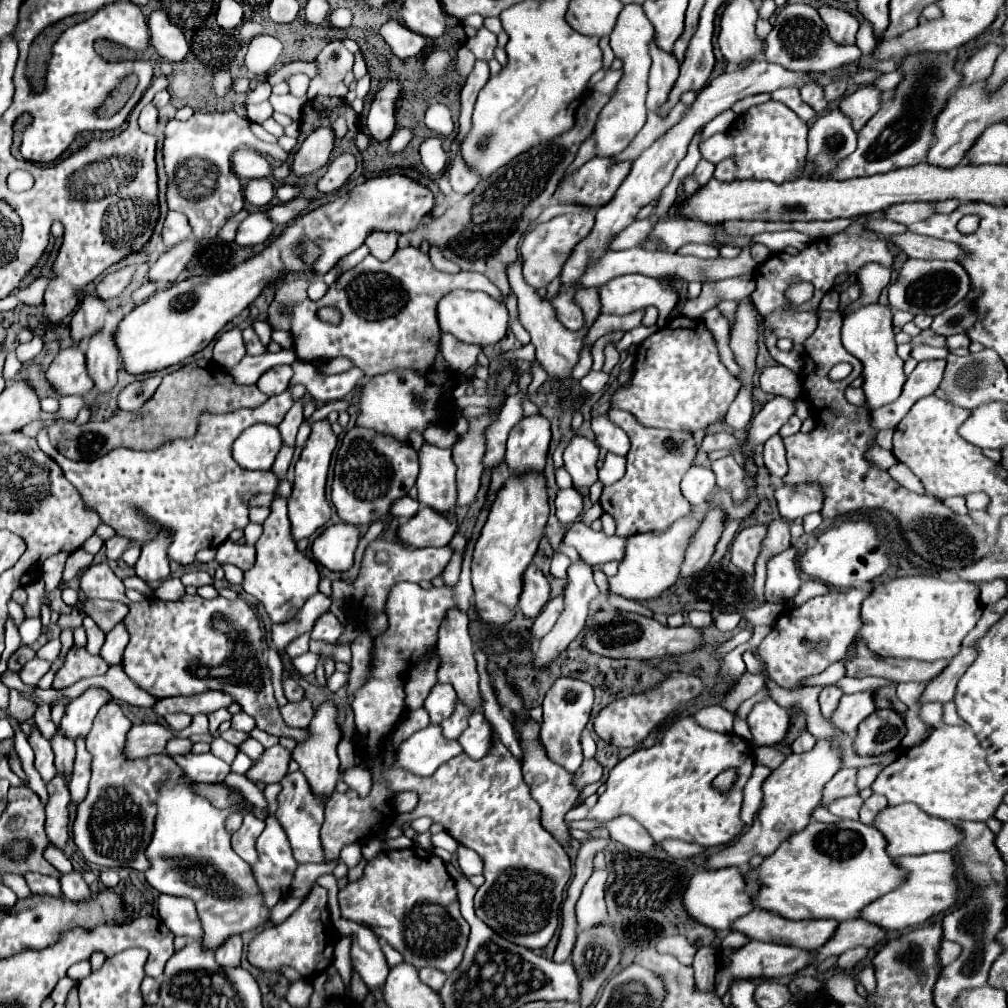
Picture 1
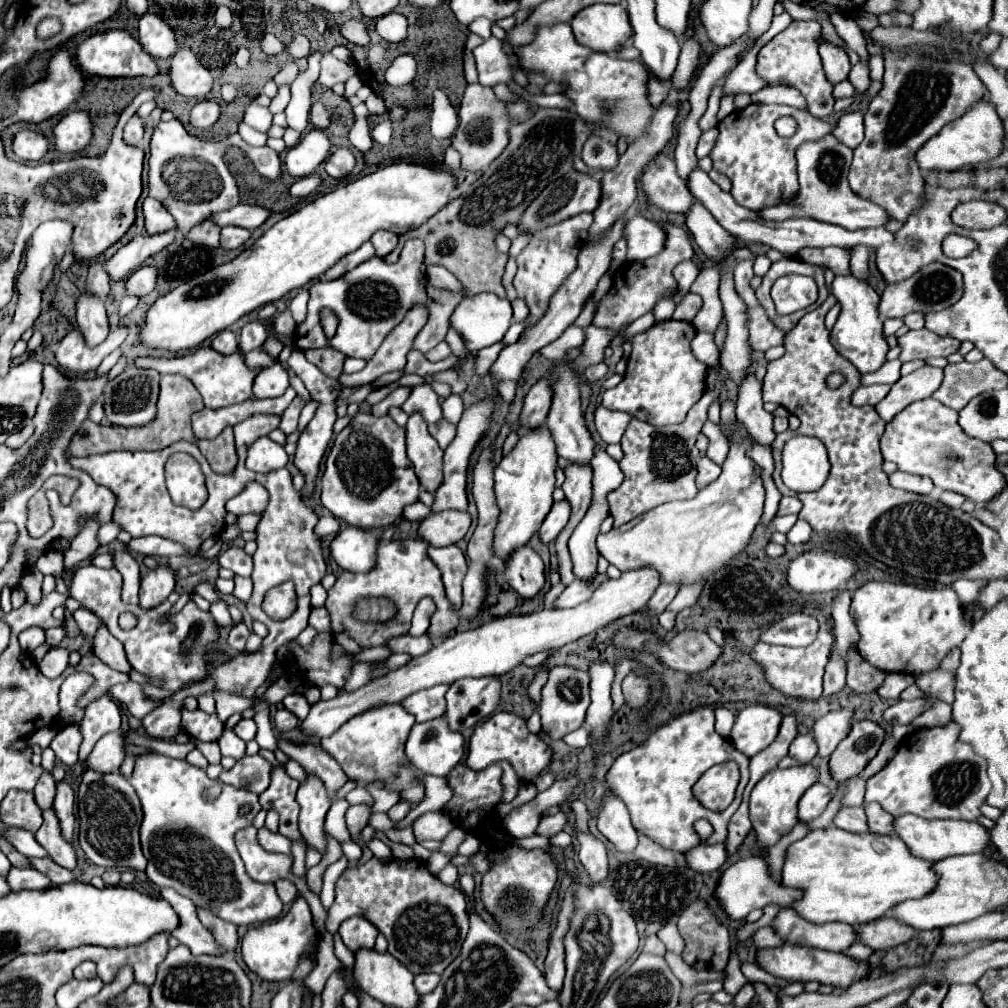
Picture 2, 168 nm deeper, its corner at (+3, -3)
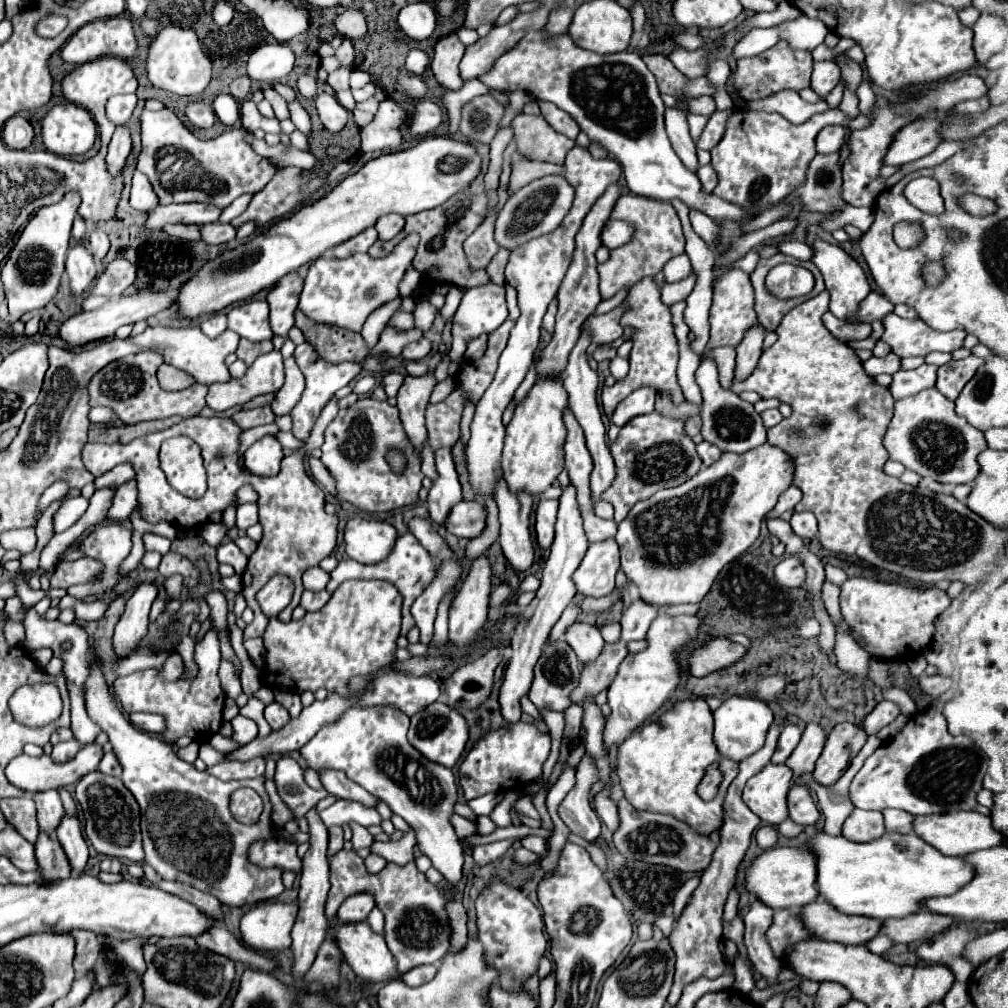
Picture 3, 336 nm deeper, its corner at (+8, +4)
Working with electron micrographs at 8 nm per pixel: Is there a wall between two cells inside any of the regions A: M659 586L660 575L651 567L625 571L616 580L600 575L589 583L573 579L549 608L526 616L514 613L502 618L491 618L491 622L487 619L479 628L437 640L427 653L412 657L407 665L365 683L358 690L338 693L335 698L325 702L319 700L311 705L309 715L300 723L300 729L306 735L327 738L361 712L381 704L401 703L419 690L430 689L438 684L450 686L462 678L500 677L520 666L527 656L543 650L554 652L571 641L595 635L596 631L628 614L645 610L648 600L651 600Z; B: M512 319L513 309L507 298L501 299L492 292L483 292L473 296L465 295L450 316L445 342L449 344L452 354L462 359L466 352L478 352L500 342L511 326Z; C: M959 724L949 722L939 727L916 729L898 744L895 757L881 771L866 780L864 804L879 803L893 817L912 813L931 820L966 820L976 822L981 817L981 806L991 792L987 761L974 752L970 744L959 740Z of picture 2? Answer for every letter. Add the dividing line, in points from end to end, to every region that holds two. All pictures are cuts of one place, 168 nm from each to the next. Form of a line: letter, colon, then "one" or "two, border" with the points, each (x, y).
A: two, border (605, 578), (588, 599), (563, 609), (549, 608)
B: two, border (449, 327), (461, 338), (467, 351)
C: one

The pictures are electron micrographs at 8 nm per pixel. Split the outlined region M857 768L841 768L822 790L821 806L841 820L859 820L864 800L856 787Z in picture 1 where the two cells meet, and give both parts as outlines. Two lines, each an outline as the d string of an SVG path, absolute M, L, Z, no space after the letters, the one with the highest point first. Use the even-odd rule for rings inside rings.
M841 768L834 777L827 781L824 790L822 790L821 806L828 807L830 803L859 793L856 787L857 768Z
M858 794L841 797L828 805L827 809L832 815L837 815L841 820L859 820L859 811L864 800Z

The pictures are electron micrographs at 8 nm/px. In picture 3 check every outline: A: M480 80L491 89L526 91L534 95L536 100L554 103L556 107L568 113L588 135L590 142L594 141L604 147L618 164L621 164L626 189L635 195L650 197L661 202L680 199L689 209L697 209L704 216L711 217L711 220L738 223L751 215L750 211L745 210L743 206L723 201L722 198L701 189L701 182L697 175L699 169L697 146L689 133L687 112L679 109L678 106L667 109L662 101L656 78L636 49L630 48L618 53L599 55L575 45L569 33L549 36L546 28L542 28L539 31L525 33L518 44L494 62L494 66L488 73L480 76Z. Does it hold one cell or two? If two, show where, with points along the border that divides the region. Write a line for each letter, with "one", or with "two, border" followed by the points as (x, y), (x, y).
A: two, border (666, 108), (664, 110), (664, 127), (671, 147), (678, 158), (691, 171), (696, 172)

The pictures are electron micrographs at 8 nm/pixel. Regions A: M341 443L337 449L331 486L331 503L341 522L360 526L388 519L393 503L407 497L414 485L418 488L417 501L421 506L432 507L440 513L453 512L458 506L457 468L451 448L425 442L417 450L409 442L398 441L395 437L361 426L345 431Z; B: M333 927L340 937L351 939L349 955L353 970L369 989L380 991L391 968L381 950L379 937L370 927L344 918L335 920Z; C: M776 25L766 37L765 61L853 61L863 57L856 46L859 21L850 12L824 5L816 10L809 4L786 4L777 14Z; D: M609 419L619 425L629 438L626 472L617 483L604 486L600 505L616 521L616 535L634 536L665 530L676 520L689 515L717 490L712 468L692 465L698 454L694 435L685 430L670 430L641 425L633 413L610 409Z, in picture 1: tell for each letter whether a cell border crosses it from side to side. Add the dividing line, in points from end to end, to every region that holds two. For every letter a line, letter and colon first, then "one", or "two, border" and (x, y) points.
A: two, border (417, 450), (418, 474), (416, 484)
B: one
C: two, border (819, 10), (818, 14), (825, 24), (826, 34), (835, 43), (854, 44)
D: two, border (693, 465), (683, 475), (680, 482), (683, 496), (693, 507)

